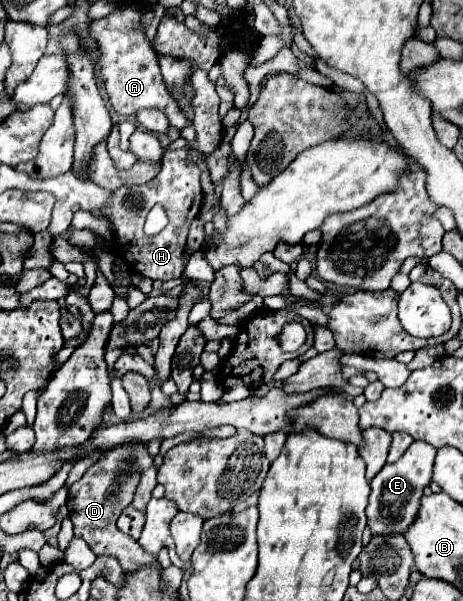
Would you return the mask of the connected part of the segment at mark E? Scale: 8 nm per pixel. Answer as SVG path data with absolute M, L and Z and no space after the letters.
M413 442L407 452L393 464L385 464L381 472L371 480L371 496L367 504L367 526L373 536L393 536L405 534L409 526L415 522L421 496L425 486L431 484L433 460L437 450L427 442Z

